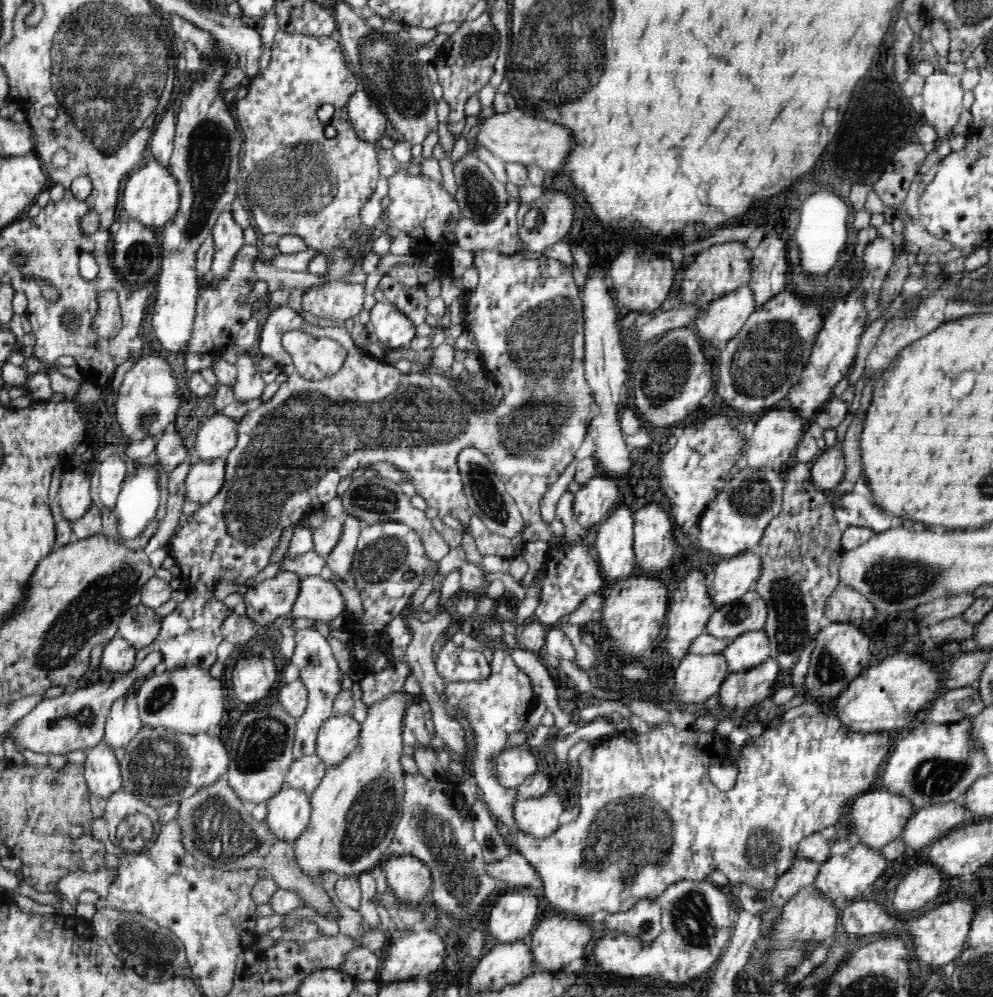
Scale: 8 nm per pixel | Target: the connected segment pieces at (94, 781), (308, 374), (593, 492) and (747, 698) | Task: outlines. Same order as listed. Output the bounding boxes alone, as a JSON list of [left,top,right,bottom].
[[84,740,122,798],[282,331,347,383],[572,473,618,530],[720,657,780,708]]

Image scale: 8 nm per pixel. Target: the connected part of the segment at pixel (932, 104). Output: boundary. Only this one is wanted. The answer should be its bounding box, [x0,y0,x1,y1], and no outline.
[921,72,964,139]

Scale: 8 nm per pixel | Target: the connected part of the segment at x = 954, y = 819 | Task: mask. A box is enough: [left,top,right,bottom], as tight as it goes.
[900,800,967,850]

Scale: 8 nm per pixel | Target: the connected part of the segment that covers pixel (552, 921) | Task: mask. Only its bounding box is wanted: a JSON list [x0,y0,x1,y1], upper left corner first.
[529,916,592,973]

